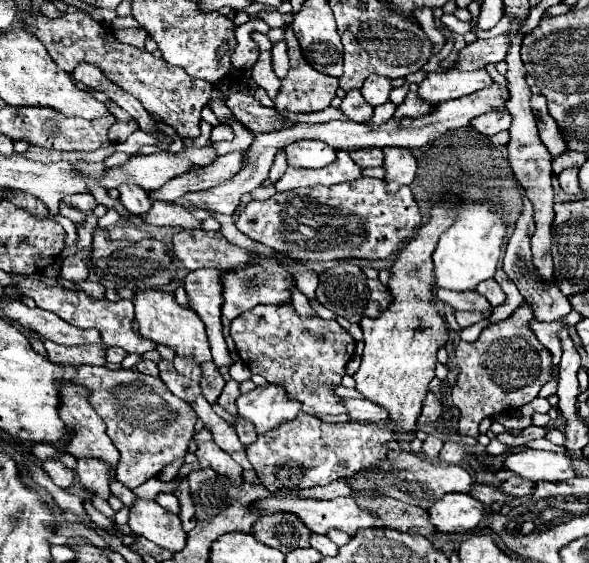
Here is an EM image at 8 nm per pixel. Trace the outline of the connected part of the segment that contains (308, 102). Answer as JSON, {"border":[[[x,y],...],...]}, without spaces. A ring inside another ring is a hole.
{"border":[[[286,27],[286,45],[288,45],[288,57],[290,57],[290,71],[288,77],[282,81],[280,91],[274,99],[274,107],[278,109],[286,109],[286,111],[294,111],[294,113],[310,113],[310,111],[320,111],[330,107],[330,101],[336,97],[336,89],[338,89],[338,79],[318,73],[312,65],[308,65],[308,61],[302,57],[300,45],[294,37],[294,31],[290,27]]]}

